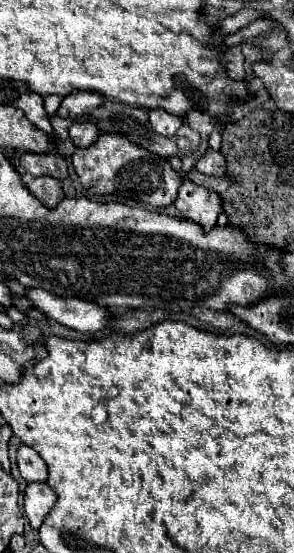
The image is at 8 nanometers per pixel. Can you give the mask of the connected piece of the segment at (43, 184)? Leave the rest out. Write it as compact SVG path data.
M42 175L42 177L34 177L28 183L28 189L48 207L54 207L64 195L62 195L62 181L50 175Z

